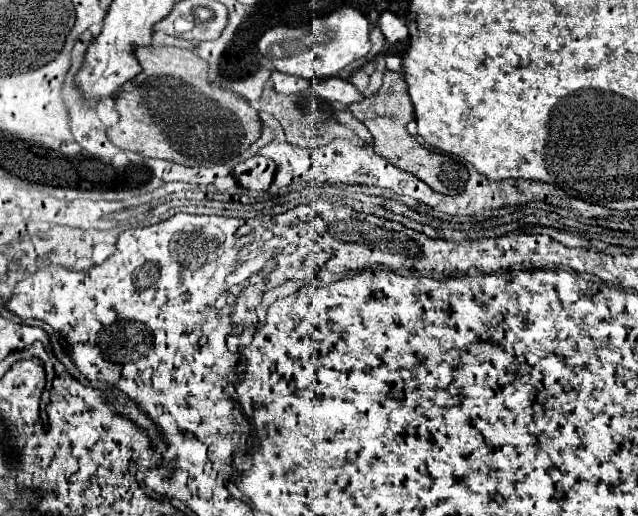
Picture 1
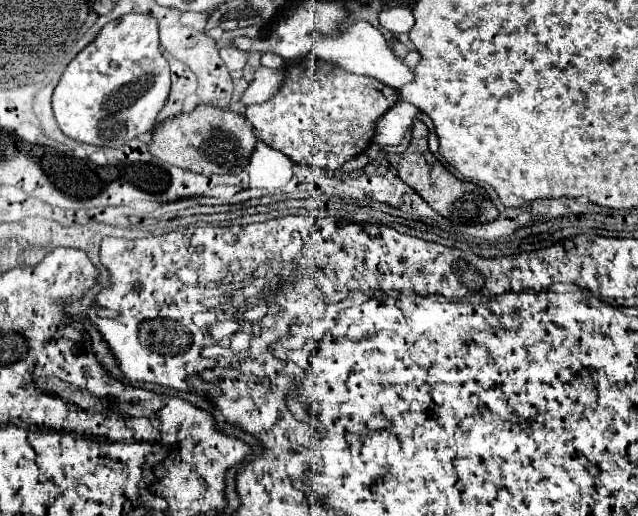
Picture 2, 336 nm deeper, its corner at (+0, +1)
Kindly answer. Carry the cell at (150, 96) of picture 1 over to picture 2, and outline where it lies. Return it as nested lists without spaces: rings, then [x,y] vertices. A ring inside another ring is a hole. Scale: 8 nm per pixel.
[[[196,105],[194,111],[168,117],[160,123],[148,143],[148,151],[160,161],[184,167],[192,173],[242,173],[256,141],[254,127],[242,113],[214,105]]]

